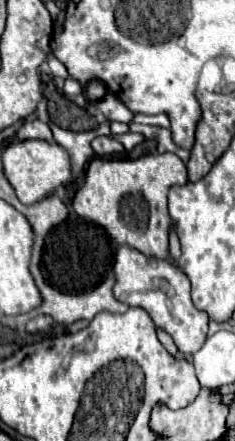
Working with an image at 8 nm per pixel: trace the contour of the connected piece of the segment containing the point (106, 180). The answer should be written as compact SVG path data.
M171 152L145 154L133 160L107 160L95 156L85 170L85 180L77 188L71 206L81 220L103 226L115 246L129 244L145 256L169 260L171 218L167 212L167 190L173 184L185 186L187 170L185 164Z

